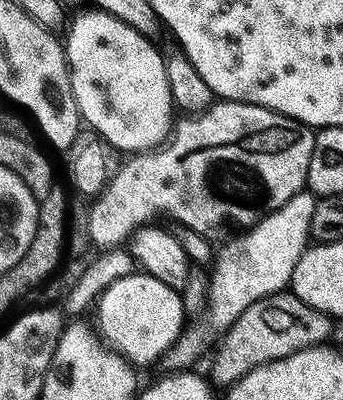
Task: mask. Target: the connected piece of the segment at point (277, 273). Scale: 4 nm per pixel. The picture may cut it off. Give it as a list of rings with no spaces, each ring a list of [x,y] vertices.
[[[307,189],[294,193],[286,205],[259,219],[252,227],[241,230],[237,239],[215,252],[208,276],[207,306],[202,312],[204,324],[200,328],[189,326],[180,332],[162,360],[169,372],[195,368],[210,335],[216,337],[227,331],[254,301],[270,297],[291,284],[294,269],[310,243],[310,217],[316,201],[317,196]]]

